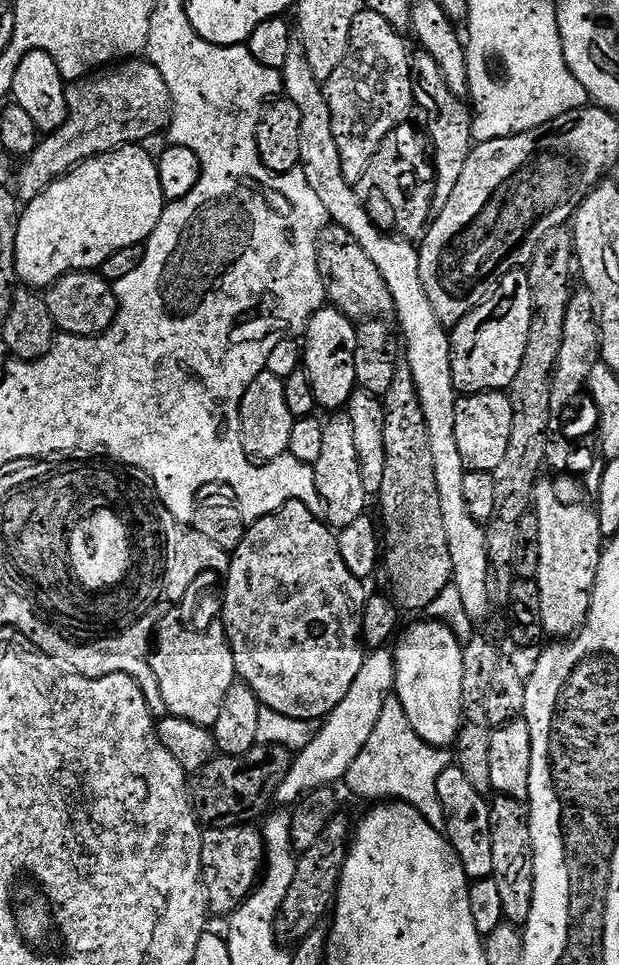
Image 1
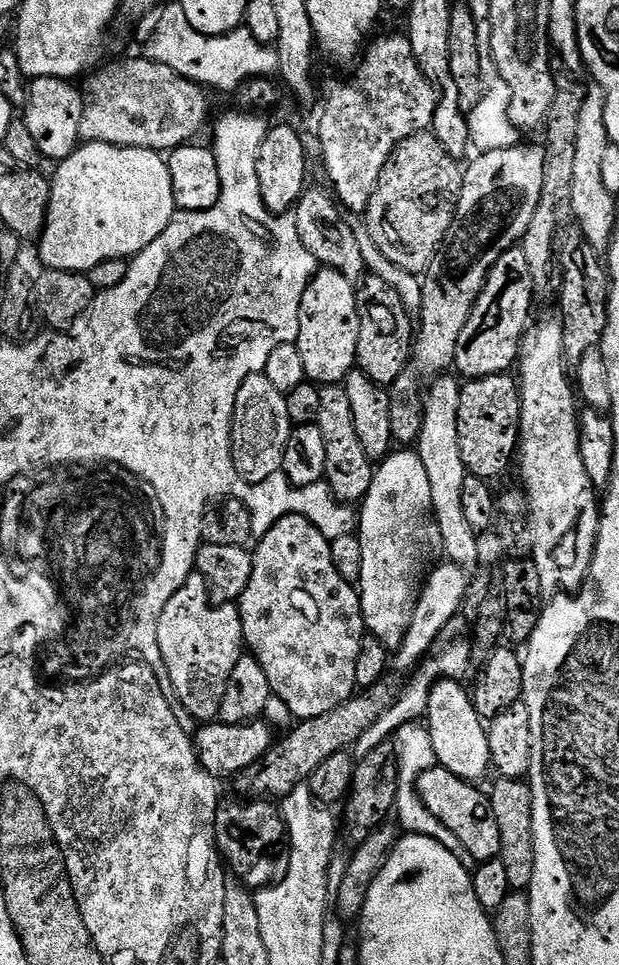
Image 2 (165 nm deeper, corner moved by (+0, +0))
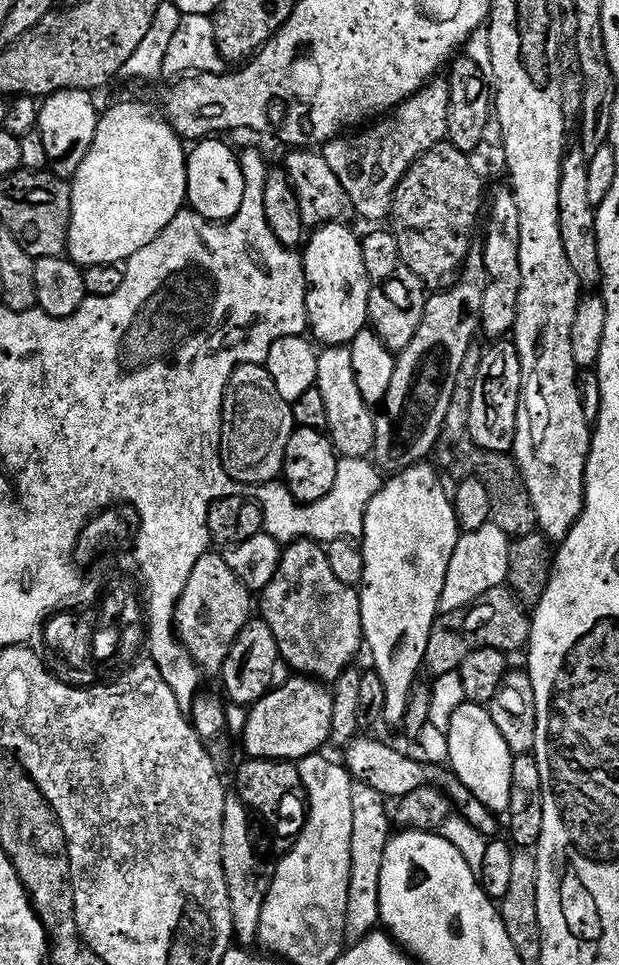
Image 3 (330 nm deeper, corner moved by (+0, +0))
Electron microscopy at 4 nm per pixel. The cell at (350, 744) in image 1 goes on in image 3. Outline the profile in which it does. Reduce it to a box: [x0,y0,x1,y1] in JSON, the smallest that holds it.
[437,522,511,615]

